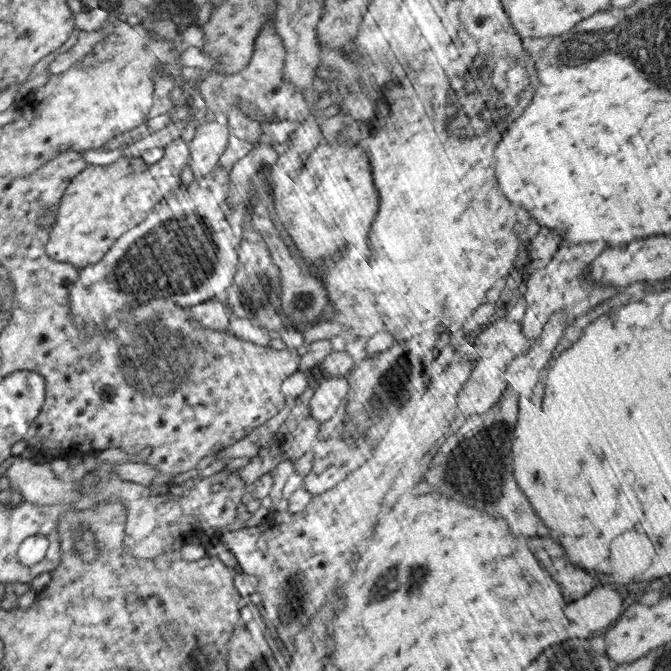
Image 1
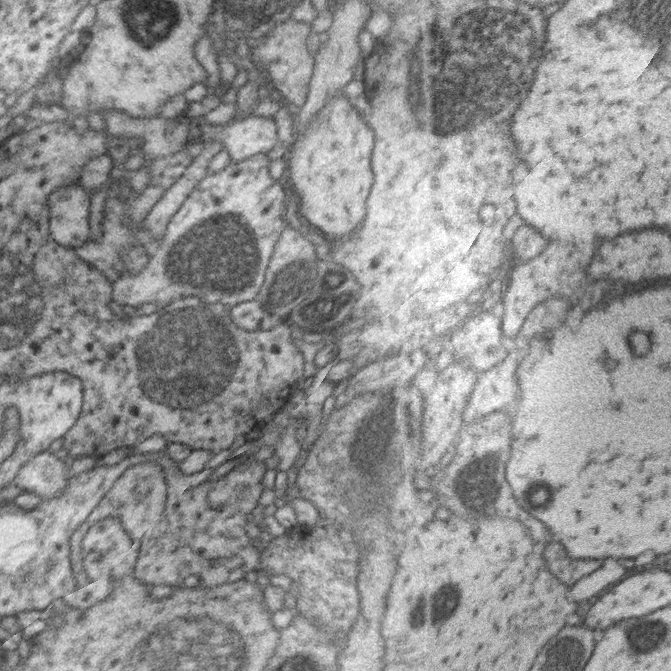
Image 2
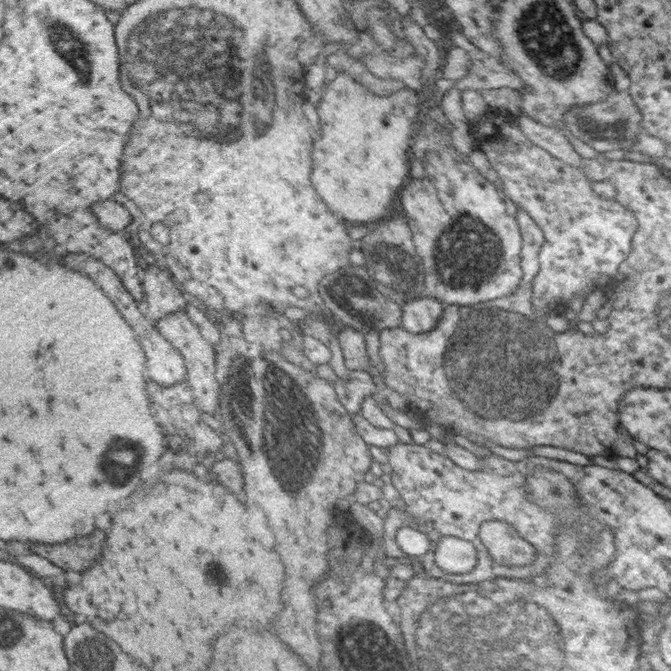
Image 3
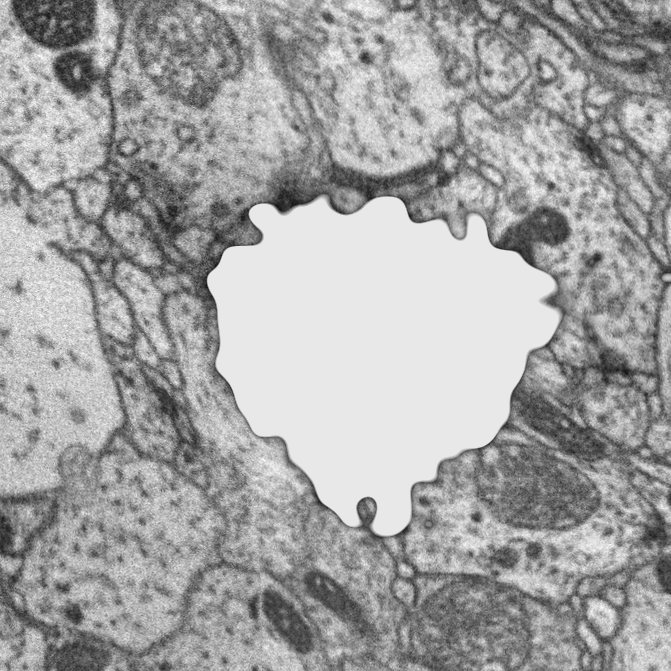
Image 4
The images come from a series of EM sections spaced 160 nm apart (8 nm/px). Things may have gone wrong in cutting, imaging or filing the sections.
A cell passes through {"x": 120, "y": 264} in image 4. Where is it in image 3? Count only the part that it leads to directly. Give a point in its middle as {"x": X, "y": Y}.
{"x": 197, "y": 353}

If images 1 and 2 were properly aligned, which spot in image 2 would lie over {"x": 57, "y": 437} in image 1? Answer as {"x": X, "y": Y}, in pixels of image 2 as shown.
{"x": 92, "y": 439}

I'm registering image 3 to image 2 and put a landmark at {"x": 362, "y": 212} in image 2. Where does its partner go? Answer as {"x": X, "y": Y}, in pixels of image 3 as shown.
{"x": 324, "y": 213}

